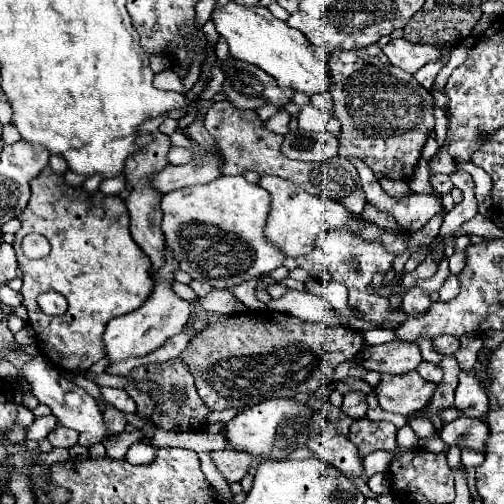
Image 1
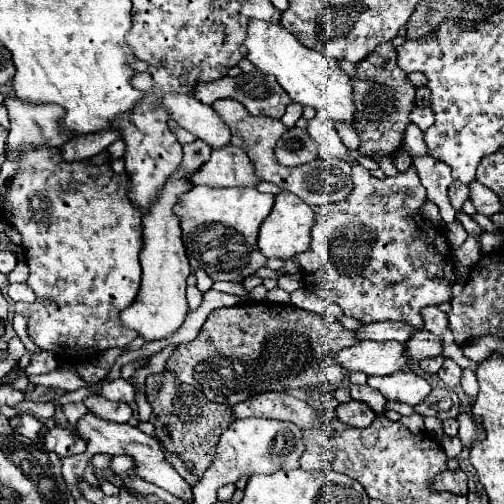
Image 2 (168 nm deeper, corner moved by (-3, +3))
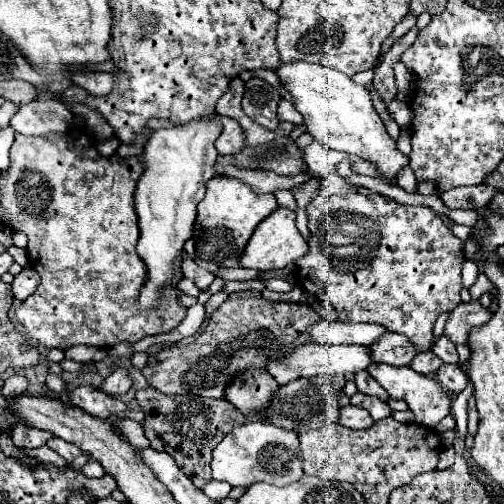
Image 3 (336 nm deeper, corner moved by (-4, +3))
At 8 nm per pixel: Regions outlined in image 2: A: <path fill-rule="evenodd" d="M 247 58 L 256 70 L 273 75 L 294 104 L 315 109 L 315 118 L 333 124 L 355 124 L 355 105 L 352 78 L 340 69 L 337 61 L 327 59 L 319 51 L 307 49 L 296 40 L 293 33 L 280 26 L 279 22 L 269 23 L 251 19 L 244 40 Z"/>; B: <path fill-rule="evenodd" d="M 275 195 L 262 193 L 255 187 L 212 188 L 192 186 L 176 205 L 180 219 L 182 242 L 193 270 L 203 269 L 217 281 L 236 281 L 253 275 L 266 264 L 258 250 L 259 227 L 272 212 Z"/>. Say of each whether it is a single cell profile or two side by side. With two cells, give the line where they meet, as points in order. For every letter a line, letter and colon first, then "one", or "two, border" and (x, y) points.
A: one
B: one

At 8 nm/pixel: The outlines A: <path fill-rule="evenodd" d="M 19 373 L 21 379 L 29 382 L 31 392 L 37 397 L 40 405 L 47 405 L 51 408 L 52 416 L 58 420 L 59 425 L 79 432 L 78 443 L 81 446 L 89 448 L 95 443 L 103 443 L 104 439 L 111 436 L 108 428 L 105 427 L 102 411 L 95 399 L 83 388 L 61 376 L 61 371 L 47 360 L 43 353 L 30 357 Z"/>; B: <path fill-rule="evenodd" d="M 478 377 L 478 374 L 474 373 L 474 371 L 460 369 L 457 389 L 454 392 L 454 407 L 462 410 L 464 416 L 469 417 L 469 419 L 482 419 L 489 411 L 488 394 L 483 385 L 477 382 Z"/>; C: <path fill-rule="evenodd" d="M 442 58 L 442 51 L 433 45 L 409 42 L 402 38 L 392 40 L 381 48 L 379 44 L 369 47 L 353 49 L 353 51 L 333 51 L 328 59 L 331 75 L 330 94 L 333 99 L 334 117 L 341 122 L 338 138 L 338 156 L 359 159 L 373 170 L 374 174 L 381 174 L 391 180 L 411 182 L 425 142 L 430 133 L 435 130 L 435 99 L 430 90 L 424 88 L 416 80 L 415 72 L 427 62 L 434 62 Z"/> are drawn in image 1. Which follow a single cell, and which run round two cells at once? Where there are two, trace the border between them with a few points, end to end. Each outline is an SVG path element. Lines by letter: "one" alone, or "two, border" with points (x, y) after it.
A: one
B: one
C: two, border (382, 48), (382, 53), (391, 63), (412, 74)

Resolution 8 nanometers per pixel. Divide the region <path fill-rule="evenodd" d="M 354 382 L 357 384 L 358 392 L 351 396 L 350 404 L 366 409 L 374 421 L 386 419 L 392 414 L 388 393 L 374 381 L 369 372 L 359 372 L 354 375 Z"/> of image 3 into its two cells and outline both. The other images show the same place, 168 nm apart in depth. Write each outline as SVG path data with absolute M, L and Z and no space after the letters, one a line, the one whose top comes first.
M364 370L364 372L356 373L354 378L358 392L374 395L385 403L390 401L389 395L385 389L383 389L381 385L378 385L377 381L374 381L373 377L371 377L366 370Z
M357 392L351 396L350 400L351 405L366 409L374 421L386 419L386 417L392 414L391 407L389 407L388 403L381 401L381 399L374 395Z

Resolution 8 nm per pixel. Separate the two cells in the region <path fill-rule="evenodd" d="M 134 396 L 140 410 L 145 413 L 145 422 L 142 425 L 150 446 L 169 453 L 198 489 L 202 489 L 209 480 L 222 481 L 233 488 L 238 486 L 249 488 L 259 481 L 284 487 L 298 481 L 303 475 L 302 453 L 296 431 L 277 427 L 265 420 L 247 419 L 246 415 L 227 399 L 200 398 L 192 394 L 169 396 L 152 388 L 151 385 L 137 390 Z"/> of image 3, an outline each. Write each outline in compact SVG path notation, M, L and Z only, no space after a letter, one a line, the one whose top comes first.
M151 385L137 390L134 396L140 410L145 413L145 422L142 425L150 446L169 453L198 489L202 489L209 480L212 480L210 463L215 446L221 443L226 433L243 425L247 420L246 415L227 399L200 398L192 394L169 396L152 388Z
M247 419L225 434L212 452L212 480L222 481L234 487L249 488L259 481L284 487L301 479L302 453L296 431L277 427L265 420Z

